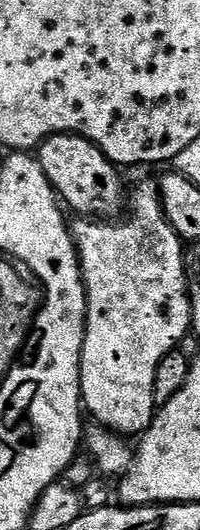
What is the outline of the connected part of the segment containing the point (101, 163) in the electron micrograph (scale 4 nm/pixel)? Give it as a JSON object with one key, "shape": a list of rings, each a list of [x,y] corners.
{"shape":[[[51,135],[37,150],[36,158],[59,198],[69,210],[80,214],[78,216],[114,221],[125,212],[128,191],[124,189],[122,173],[90,139],[80,135]]]}

